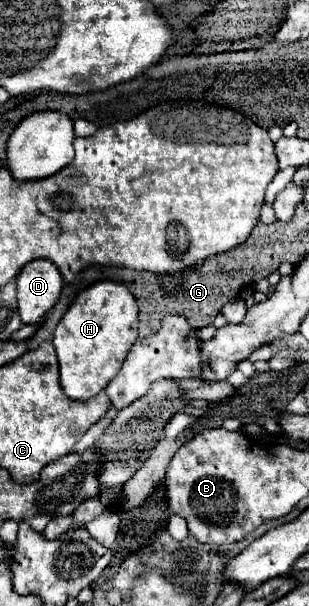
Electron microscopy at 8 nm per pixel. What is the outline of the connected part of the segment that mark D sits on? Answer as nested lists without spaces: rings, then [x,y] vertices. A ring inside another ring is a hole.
[[[45,258],[23,266],[17,276],[19,316],[25,324],[39,322],[47,310],[55,306],[63,288],[63,278],[57,266]]]

